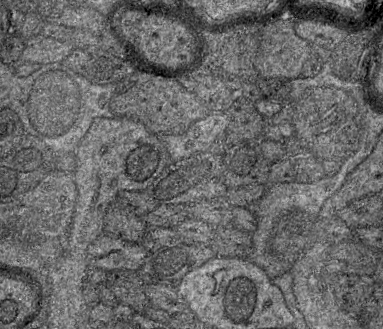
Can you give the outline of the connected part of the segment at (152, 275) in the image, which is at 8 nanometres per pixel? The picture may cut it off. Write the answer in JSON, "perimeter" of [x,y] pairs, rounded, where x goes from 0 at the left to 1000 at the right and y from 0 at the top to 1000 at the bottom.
{"perimeter":[[[460,720],[446,736],[389,772],[358,824],[379,866],[423,863],[462,872],[478,842],[564,778],[546,739],[522,739],[480,720]]]}

